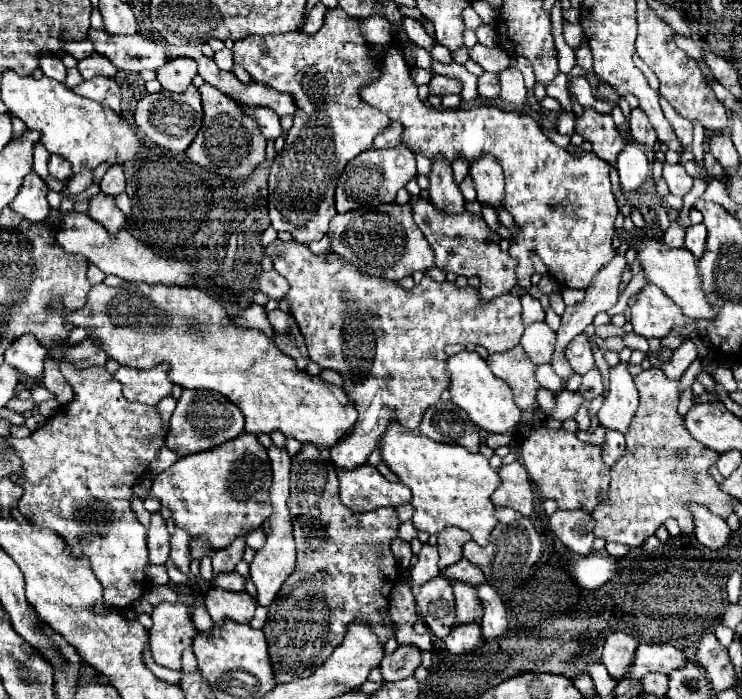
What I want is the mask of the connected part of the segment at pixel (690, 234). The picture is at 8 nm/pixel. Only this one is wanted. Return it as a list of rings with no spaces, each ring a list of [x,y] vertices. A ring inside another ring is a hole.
[[[702,223],[686,229],[686,245],[684,245],[684,247],[686,247],[696,259],[702,257],[702,253],[704,253],[704,243],[706,243],[706,227],[704,227]]]

